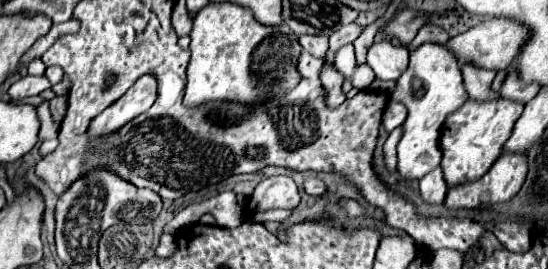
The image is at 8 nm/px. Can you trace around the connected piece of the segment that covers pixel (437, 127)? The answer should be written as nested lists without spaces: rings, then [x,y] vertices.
[[[422,44],[414,52],[410,52],[408,70],[396,82],[396,90],[392,92],[392,100],[402,102],[408,108],[408,118],[402,124],[402,138],[398,142],[398,172],[406,180],[420,180],[434,168],[442,164],[440,136],[446,118],[464,106],[468,100],[468,92],[464,88],[462,70],[458,60],[440,44]]]

